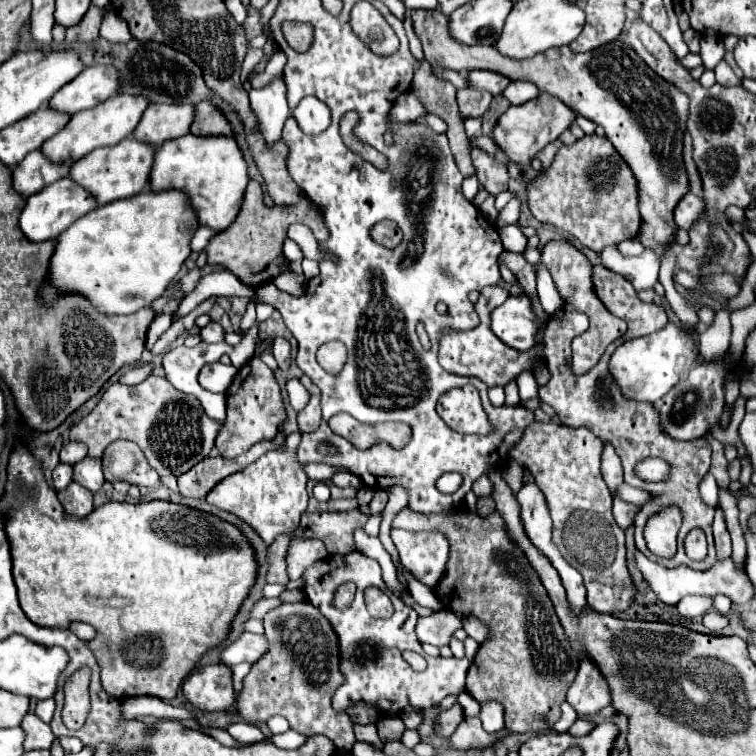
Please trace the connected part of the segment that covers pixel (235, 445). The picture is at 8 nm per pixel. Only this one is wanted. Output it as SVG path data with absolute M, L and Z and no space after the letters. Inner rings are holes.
M272 339L262 343L256 349L256 355L252 357L252 361L248 361L236 373L232 385L228 387L226 423L216 437L216 447L218 447L222 457L228 457L228 459L238 457L244 451L248 451L254 443L258 443L262 439L274 439L276 433L278 433L278 425L282 421L286 421L286 409L284 409L284 403L282 403L280 387L274 379L274 373L270 371L270 367L260 359L262 351L270 349L270 345L272 345Z

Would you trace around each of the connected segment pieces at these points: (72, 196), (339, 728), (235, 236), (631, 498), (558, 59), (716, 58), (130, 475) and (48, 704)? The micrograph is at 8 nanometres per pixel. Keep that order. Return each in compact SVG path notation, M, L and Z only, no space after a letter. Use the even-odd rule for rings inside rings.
M64 177L64 179L58 179L58 181L50 183L40 193L28 197L28 203L26 203L26 207L24 207L22 215L20 215L20 227L22 227L24 235L30 237L30 241L38 243L38 241L56 239L78 217L86 215L94 207L98 207L94 197L90 197L90 193L86 193L86 189L82 189L80 185L74 185L74 181L70 177Z
M282 603L280 607L266 613L264 627L270 649L258 663L252 665L252 671L244 677L244 689L238 697L240 715L250 723L264 723L272 715L282 715L288 719L290 729L308 729L302 731L302 735L326 735L336 747L340 747L340 753L348 753L356 743L352 721L348 715L334 713L332 709L332 695L334 689L342 685L342 671L338 669L338 635L334 633L330 621L326 621L326 617L322 617L322 613L318 613L318 609L314 609L310 603Z
M250 181L236 221L226 231L218 233L210 241L210 245L206 247L206 261L208 261L208 265L220 265L220 267L232 271L248 287L264 285L266 281L272 281L274 277L278 277L284 271L284 267L288 267L284 261L284 255L282 255L282 243L286 237L288 225L292 225L292 223L308 225L318 241L326 241L326 237L330 235L330 233L326 233L322 213L314 203L310 203L308 199L302 199L302 203L298 203L290 209L288 207L266 207L260 183Z
M622 483L618 487L618 495L620 495L620 499L624 499L628 503L636 503L636 505L642 505L642 503L650 501L650 493L646 493L644 489L634 489L634 487L626 485L626 483Z
M416 9L410 13L410 19L422 41L424 59L430 61L434 69L488 69L504 73L514 81L530 81L540 91L562 99L578 115L602 125L608 141L630 165L634 179L638 181L638 207L642 215L638 241L644 247L652 247L658 255L662 255L668 243L674 243L674 205L688 193L688 179L682 163L688 97L672 83L658 77L628 43L616 39L588 53L556 47L530 59L512 59L498 53L494 45L458 45L458 41L448 35L448 17L438 9Z
M702 37L700 39L700 57L704 61L704 67L714 69L722 57L724 57L724 41L720 37Z
M116 441L110 445L102 457L106 481L128 481L140 487L154 487L158 483L158 473L148 465L144 453L138 445L130 441Z
M44 699L44 701L38 701L34 713L36 713L44 723L50 723L50 721L52 721L52 715L54 715L54 709L56 709L56 701L54 701L54 699Z

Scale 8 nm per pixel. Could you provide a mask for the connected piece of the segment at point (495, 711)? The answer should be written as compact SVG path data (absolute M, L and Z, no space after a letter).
M490 701L480 705L480 721L488 733L498 733L504 729L504 709L500 703Z

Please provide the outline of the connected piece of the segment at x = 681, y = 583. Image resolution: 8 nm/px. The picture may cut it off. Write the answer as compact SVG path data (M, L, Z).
M636 551L636 563L638 563L638 569L642 571L644 579L650 583L650 587L658 595L658 599L662 599L666 605L672 605L672 607L678 605L678 601L686 595L726 595L736 605L742 605L742 603L748 603L750 599L754 599L754 589L752 589L752 583L748 581L744 567L736 565L730 557L724 561L716 561L714 567L708 571L694 571L694 569L682 567L682 565L668 569L668 567L662 567L662 565L646 559L640 551Z

